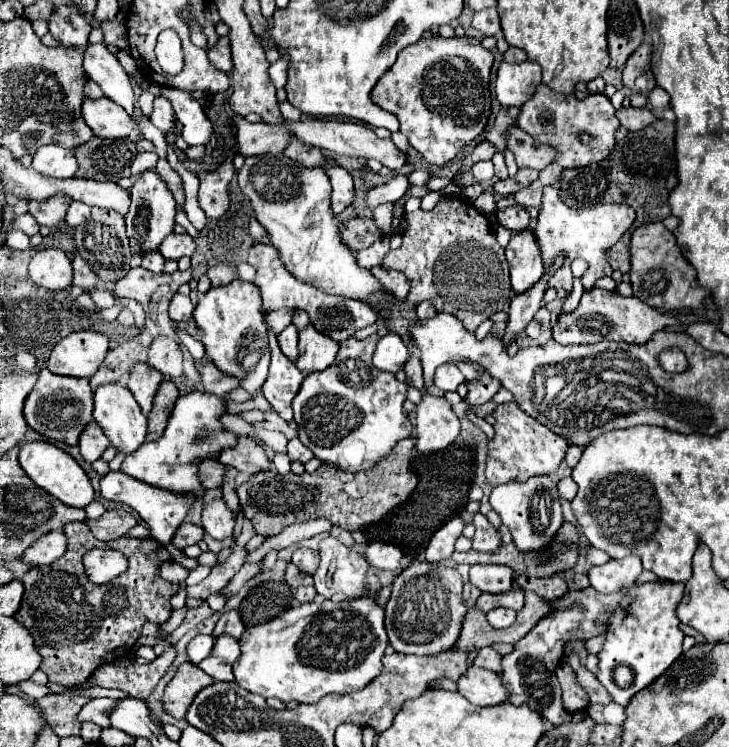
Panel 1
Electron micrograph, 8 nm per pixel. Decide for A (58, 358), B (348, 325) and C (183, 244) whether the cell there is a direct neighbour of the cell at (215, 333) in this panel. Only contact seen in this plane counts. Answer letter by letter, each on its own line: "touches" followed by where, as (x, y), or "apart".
A: apart
B: touches (260, 296)
C: apart

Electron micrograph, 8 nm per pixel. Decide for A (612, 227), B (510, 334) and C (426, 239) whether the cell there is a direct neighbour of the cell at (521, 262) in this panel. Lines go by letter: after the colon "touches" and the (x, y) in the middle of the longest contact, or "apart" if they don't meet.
A: touches (539, 250)
B: touches (532, 287)
C: touches (509, 270)

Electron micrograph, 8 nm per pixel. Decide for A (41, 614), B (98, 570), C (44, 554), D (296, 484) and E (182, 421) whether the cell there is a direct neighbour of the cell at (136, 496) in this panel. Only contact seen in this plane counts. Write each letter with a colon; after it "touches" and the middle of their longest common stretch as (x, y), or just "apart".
A: touches (157, 541)
B: apart
C: apart
D: apart
E: touches (157, 486)

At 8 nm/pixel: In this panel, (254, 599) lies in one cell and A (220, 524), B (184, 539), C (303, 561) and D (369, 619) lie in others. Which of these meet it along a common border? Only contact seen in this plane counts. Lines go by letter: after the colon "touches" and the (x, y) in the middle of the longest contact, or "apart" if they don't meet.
A: apart
B: apart
C: apart
D: touches (273, 618)

